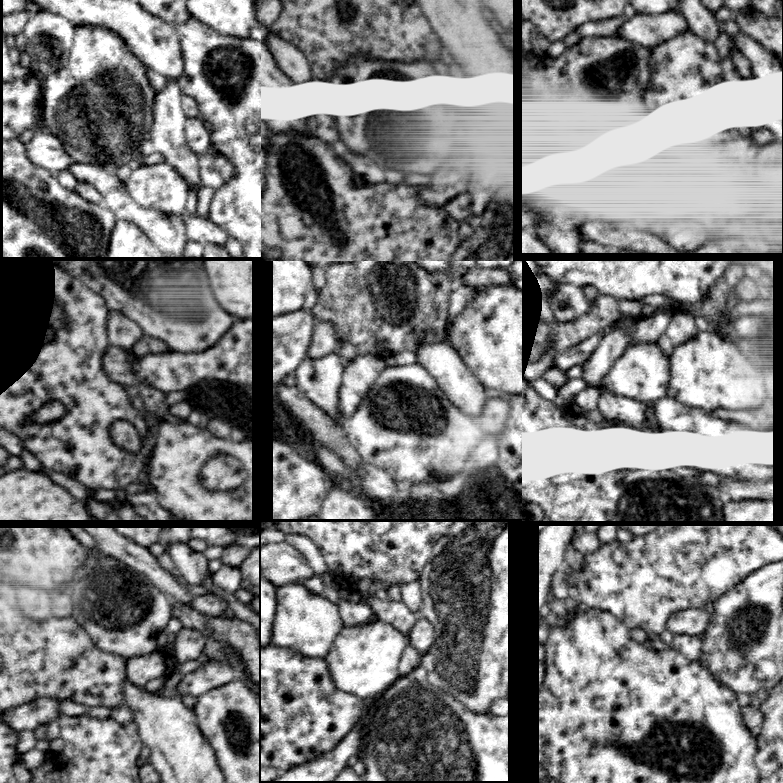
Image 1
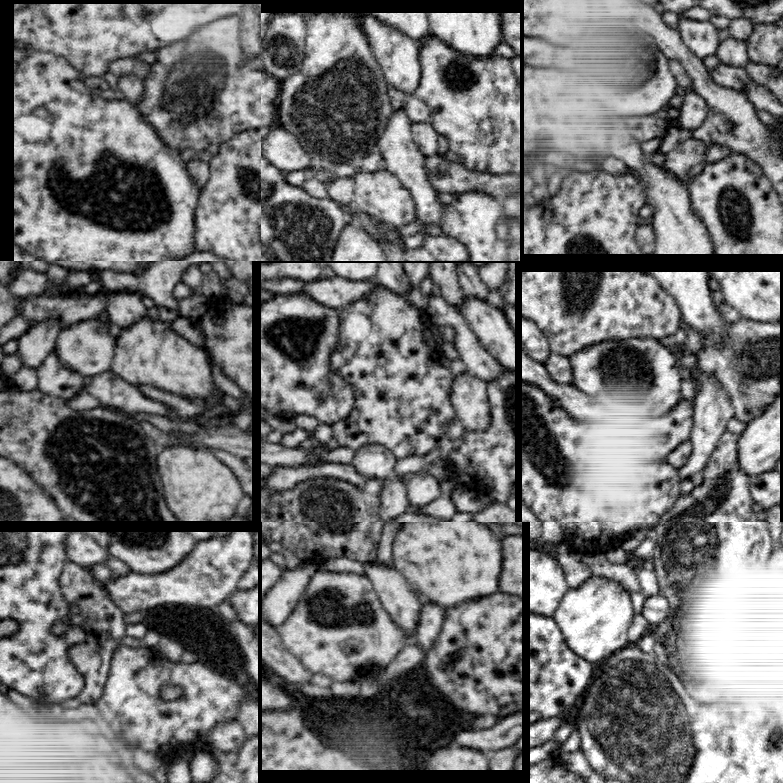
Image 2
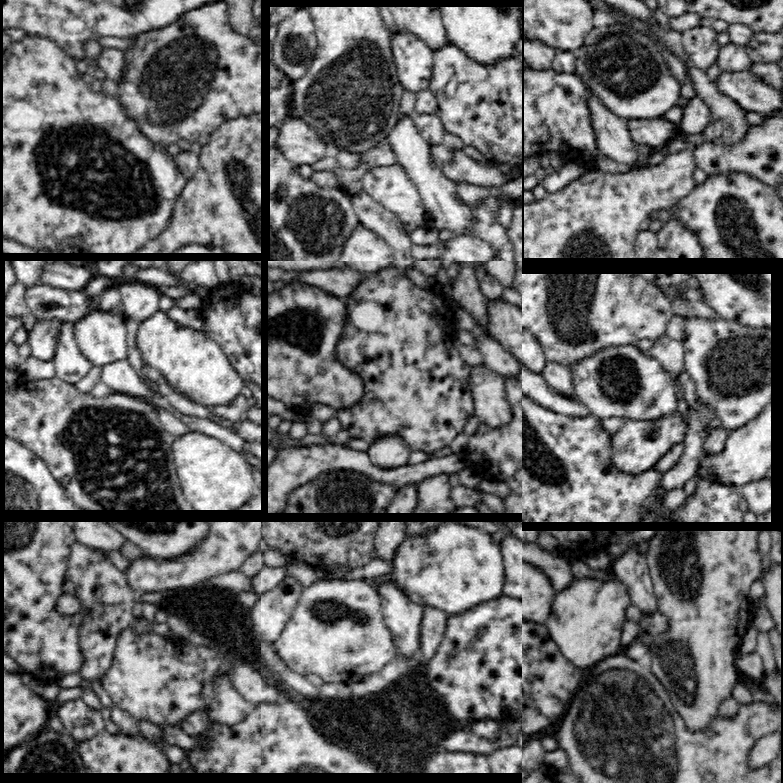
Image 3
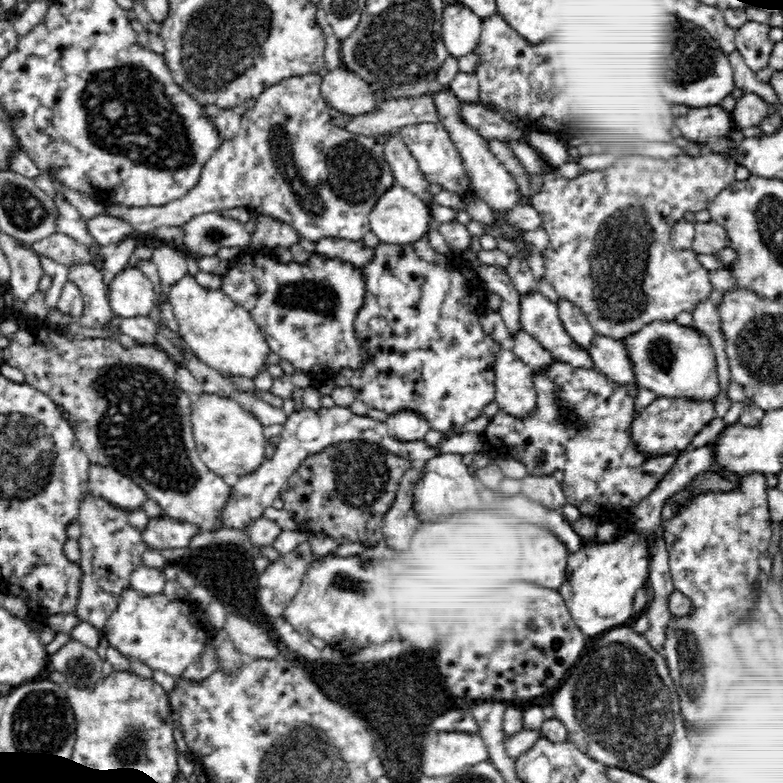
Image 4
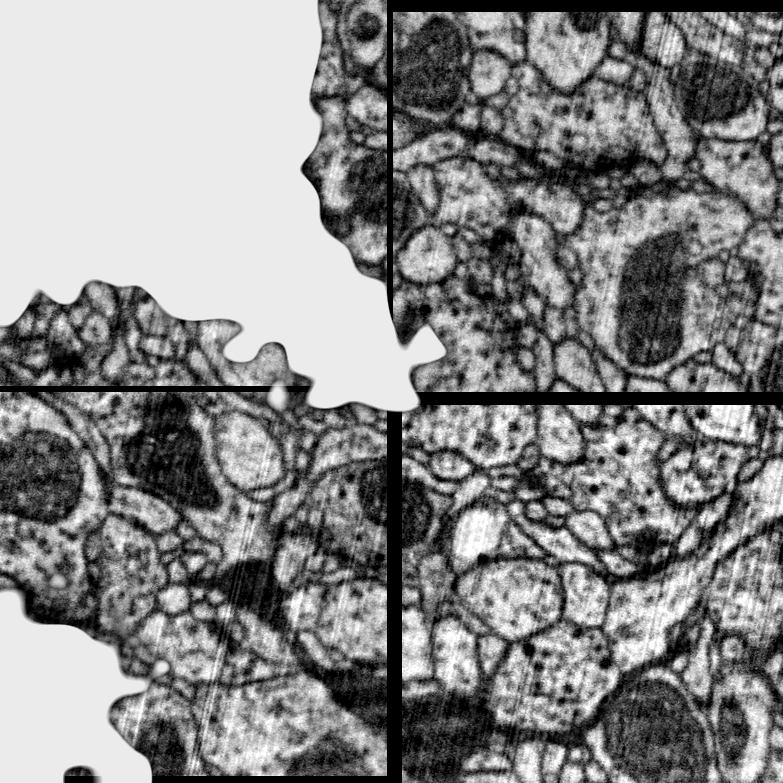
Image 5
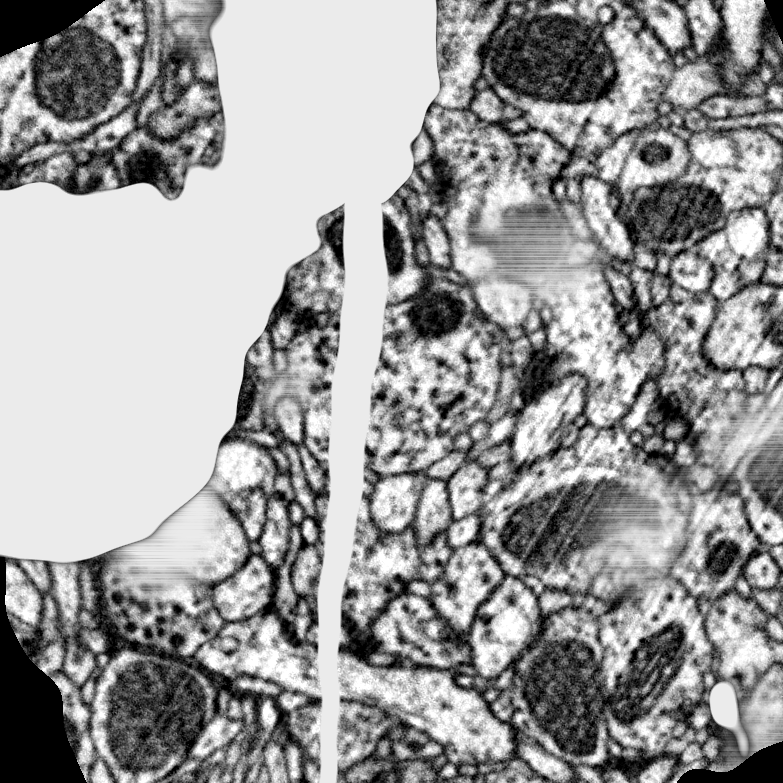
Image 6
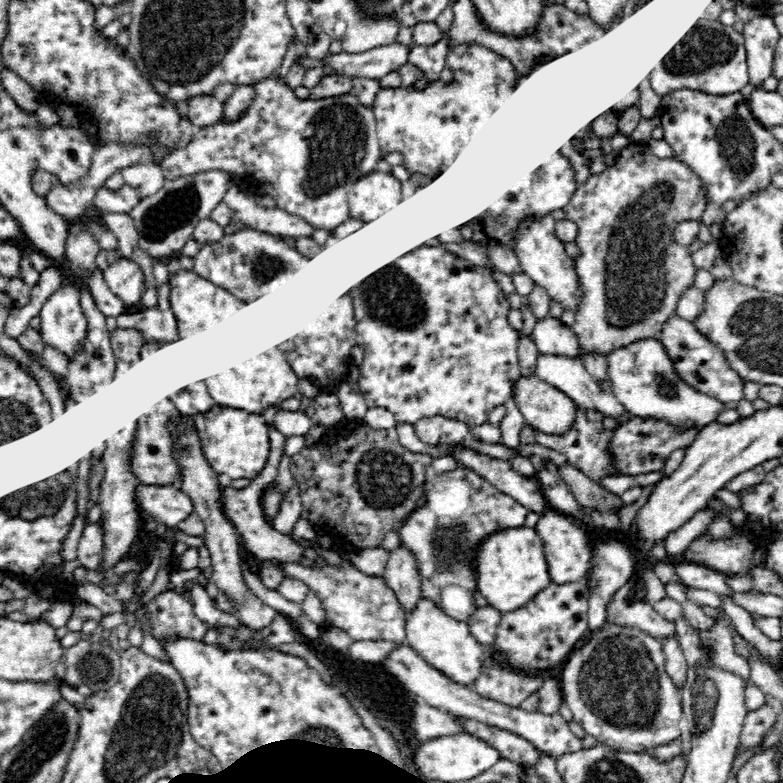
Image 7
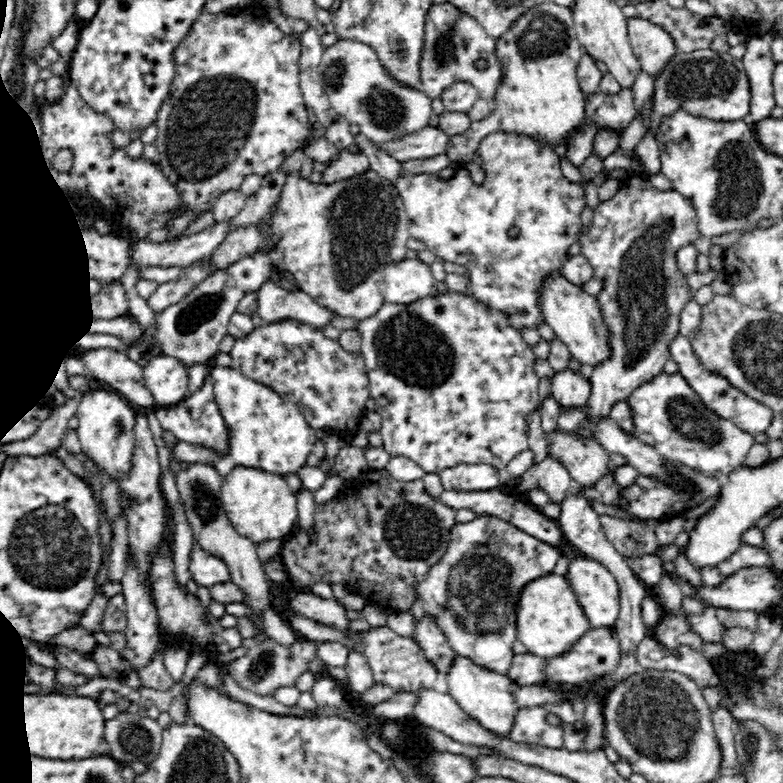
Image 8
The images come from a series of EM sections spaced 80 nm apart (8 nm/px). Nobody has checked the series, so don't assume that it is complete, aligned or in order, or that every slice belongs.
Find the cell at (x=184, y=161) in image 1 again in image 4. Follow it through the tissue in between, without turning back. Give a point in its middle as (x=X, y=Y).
(x=488, y=178)

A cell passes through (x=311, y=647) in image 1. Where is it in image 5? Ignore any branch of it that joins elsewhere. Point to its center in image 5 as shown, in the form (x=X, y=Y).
(x=587, y=594)

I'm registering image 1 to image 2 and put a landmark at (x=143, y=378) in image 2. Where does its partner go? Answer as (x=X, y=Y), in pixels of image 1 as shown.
(x=701, y=400)

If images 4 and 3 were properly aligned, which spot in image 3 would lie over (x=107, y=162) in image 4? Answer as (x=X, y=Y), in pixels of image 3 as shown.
(x=67, y=215)

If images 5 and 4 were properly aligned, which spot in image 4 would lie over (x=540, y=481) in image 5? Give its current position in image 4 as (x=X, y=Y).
(x=501, y=442)

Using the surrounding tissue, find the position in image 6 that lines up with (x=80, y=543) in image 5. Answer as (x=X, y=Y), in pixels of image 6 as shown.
(x=39, y=143)

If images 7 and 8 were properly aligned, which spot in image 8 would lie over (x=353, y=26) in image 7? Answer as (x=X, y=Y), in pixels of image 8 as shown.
(x=375, y=109)

